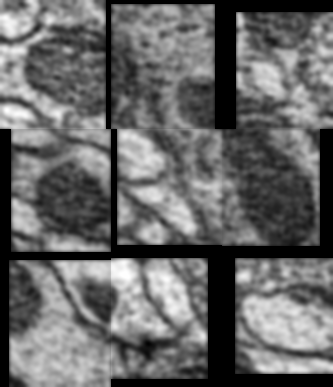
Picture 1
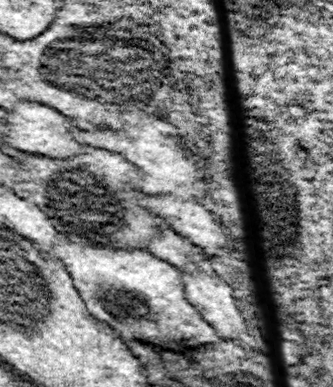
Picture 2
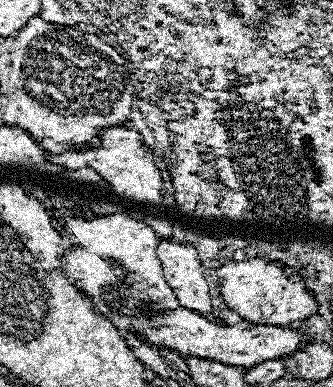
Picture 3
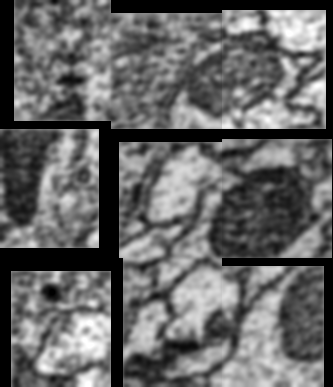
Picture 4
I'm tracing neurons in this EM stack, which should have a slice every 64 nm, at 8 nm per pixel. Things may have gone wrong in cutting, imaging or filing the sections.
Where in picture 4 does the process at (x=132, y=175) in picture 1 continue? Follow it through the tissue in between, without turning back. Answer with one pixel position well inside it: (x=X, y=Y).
(x=174, y=194)

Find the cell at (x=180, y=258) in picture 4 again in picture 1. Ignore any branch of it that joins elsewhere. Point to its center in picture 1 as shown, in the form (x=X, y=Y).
(x=150, y=230)

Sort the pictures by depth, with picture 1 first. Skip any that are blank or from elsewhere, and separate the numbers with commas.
1, 2, 3, 4

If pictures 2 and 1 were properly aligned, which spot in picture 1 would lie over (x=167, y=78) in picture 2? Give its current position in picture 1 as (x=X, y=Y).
(x=133, y=86)

